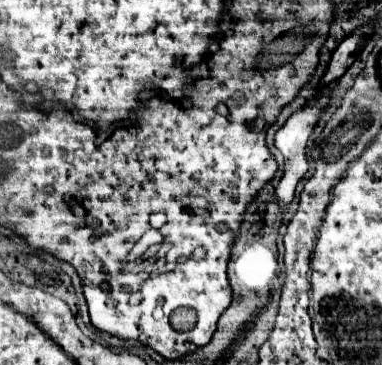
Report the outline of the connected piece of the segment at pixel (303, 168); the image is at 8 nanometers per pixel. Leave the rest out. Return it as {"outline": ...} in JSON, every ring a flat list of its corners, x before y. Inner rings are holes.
{"outline":[[328,93,316,97,316,99,310,101,304,109,296,111,296,113,284,123,284,127,276,133,276,137,274,137,274,145,276,145,276,149,278,149,278,151,282,153,282,157,284,157,284,175,282,175,280,183,276,185,276,203,278,203,282,209,286,209,286,207,290,205,290,201,294,199,294,191,296,191,298,181,300,181,300,179,306,175,306,171,308,171,308,161,306,161,306,153,304,153,304,151,306,151,306,141,308,141,308,137,310,137,310,133,312,133,312,129,314,129,314,125,316,125,316,121,318,121,322,109,328,105,328,101,330,101,330,95,328,95]]}

